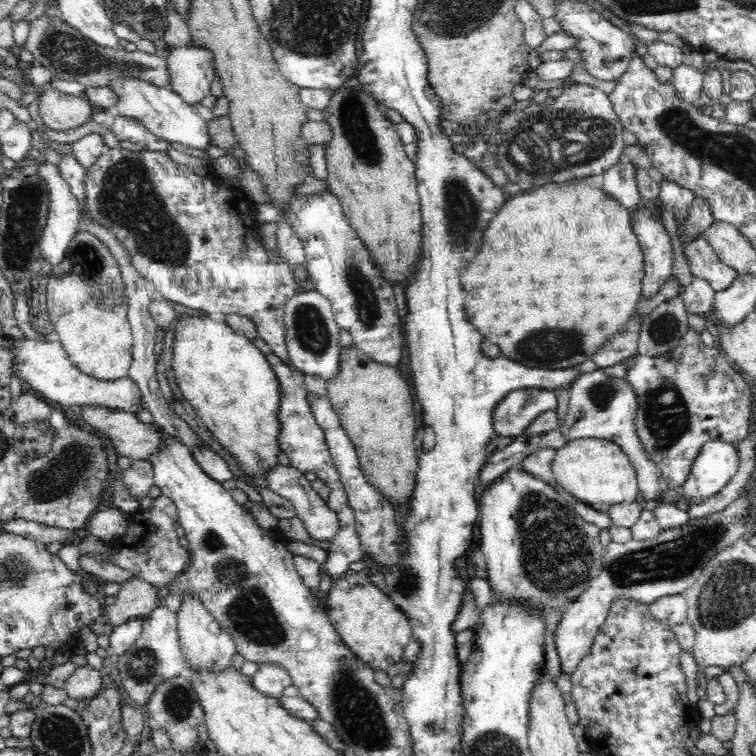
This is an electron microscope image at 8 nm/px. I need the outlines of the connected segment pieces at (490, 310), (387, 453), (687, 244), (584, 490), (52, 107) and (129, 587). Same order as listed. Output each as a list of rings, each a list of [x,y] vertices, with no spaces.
[[[586,175],[564,181],[564,183],[544,183],[530,192],[508,197],[487,229],[483,230],[484,246],[480,246],[480,254],[476,254],[472,266],[464,270],[464,300],[468,302],[468,318],[472,318],[472,324],[476,326],[476,330],[480,330],[480,334],[484,334],[488,342],[500,346],[506,358],[524,364],[528,368],[565,369],[592,359],[593,354],[604,342],[627,324],[636,304],[642,298],[644,255],[631,223],[631,211],[601,188],[593,186],[590,177]]]
[[[352,345],[349,348],[341,347],[340,353],[340,362],[339,362],[339,371],[338,374],[333,378],[326,382],[326,392],[328,393],[327,398],[329,402],[333,406],[333,410],[336,410],[337,417],[340,420],[341,427],[348,434],[349,441],[352,443],[354,447],[354,451],[357,454],[358,463],[360,465],[360,470],[362,475],[368,484],[372,485],[372,488],[377,490],[377,494],[387,502],[387,504],[391,504],[391,508],[396,506],[396,508],[404,508],[404,506],[408,506],[408,510],[410,510],[410,500],[412,500],[412,496],[415,490],[415,477],[416,472],[419,469],[418,463],[418,454],[415,446],[416,439],[416,426],[415,426],[415,414],[414,412],[414,402],[412,401],[412,394],[410,392],[410,388],[408,386],[408,382],[402,378],[400,375],[400,371],[397,367],[391,367],[388,365],[380,365],[376,364],[376,361],[371,360],[368,356],[365,356],[364,352],[361,352],[360,349],[356,348],[356,345]]]
[[[678,219],[676,224],[680,242],[684,246],[684,256],[688,260],[688,266],[693,278],[705,278],[715,293],[726,290],[740,278],[738,271],[720,262],[720,258],[708,244],[708,241],[705,240],[703,234],[699,234],[692,241],[684,233],[686,219]]]
[[[578,438],[562,446],[552,462],[553,476],[578,500],[600,508],[603,504],[619,505],[639,499],[640,489],[636,470],[633,470],[628,456],[612,441],[596,438]]]
[[[58,88],[35,89],[39,97],[39,115],[48,130],[72,130],[90,121],[96,110],[87,98],[64,94]]]
[[[135,577],[121,584],[114,603],[103,607],[103,616],[113,628],[132,618],[147,617],[158,605],[158,589]]]

